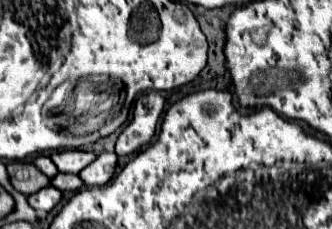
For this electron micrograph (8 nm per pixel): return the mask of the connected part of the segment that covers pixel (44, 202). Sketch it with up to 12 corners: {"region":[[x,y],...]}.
{"region":[[52,185],[28,195],[36,211],[50,211],[62,199]]}

